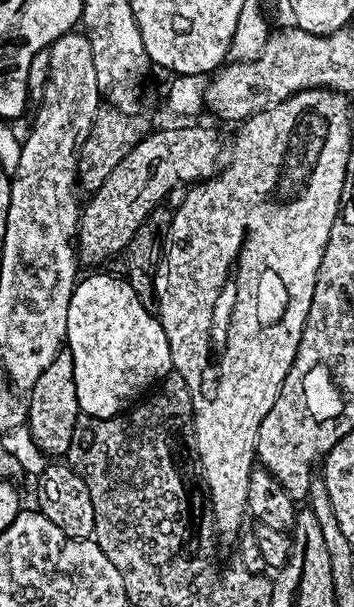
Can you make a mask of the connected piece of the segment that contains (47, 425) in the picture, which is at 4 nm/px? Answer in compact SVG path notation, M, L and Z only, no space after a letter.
M63 351L44 367L40 379L28 391L28 424L32 439L41 453L51 458L61 458L72 443L72 431L80 416L76 399L76 371L72 367L72 355Z

